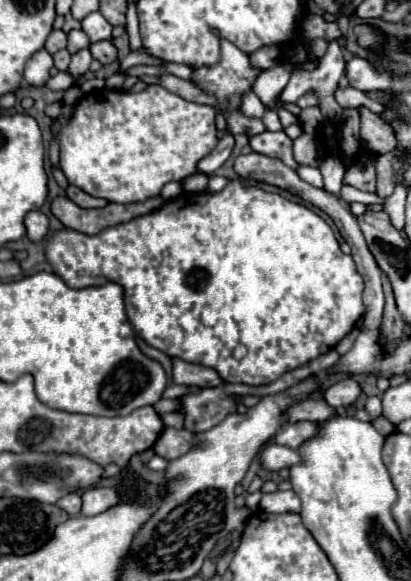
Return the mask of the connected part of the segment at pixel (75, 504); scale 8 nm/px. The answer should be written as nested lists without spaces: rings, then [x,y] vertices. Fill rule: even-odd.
[[[71,492],[71,494],[63,496],[63,498],[59,498],[57,500],[57,506],[63,508],[69,516],[79,514],[81,512],[81,496],[79,496],[79,492]]]

